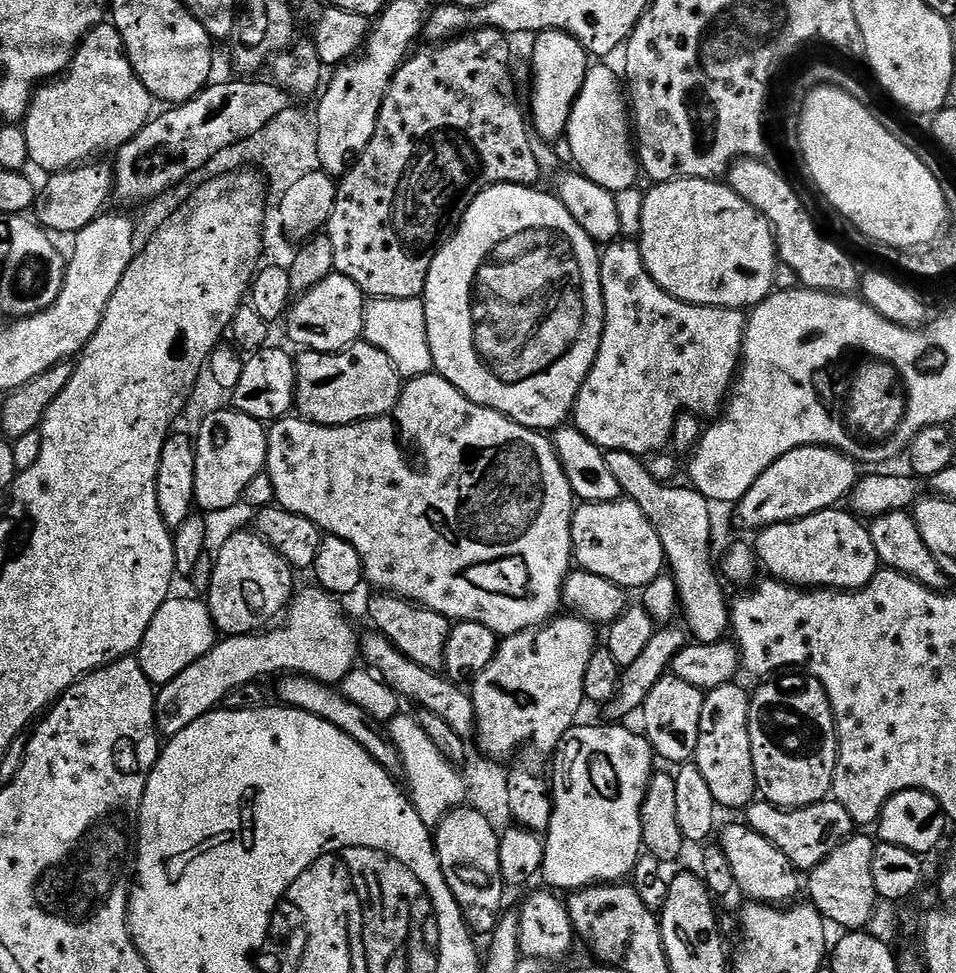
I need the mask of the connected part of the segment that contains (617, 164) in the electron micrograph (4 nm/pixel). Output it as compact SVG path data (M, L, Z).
M607 63L591 65L582 82L582 90L572 107L566 133L572 160L577 164L579 175L598 182L606 190L617 194L637 187L642 169L634 147L634 128L630 123L630 104L622 91L622 80L607 68Z

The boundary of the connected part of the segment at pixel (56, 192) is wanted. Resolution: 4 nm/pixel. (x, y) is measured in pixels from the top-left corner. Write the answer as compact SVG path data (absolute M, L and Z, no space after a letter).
M85 162L66 172L53 172L47 177L48 185L39 189L34 205L34 216L41 228L49 233L75 234L90 226L105 211L114 196L114 168L111 163Z

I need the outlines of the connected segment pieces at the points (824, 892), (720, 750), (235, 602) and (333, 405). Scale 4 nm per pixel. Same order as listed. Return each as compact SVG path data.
M854 834L838 846L806 876L806 896L829 925L837 924L840 930L864 930L872 921L878 907L874 886L874 850L877 841L871 836Z
M733 682L707 689L702 702L702 722L698 722L698 750L694 763L702 770L702 778L706 778L710 794L714 794L721 809L747 809L758 796L748 729L752 698L749 689L738 685Z
M258 531L234 533L215 557L214 578L206 593L206 603L217 633L229 637L265 631L273 623L271 620L292 603L294 569L279 549Z
M357 342L342 352L304 350L299 354L295 357L295 407L305 420L325 426L358 424L375 416L385 416L398 402L402 377L394 362L374 346Z

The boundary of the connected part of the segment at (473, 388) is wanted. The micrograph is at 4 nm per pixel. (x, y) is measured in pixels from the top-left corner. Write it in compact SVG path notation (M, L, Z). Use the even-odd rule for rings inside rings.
M496 184L476 193L476 197L464 210L464 217L436 252L428 271L422 299L426 310L426 334L430 342L432 366L439 375L446 377L466 398L484 408L493 408L523 428L555 430L567 421L564 420L567 416L569 419L573 415L578 394L598 358L604 333L604 291L600 281L602 252L596 241L588 237L586 230L574 222L570 210L566 210L559 195L552 193L551 196L548 192L539 192L540 190L536 186L524 188L520 184Z

